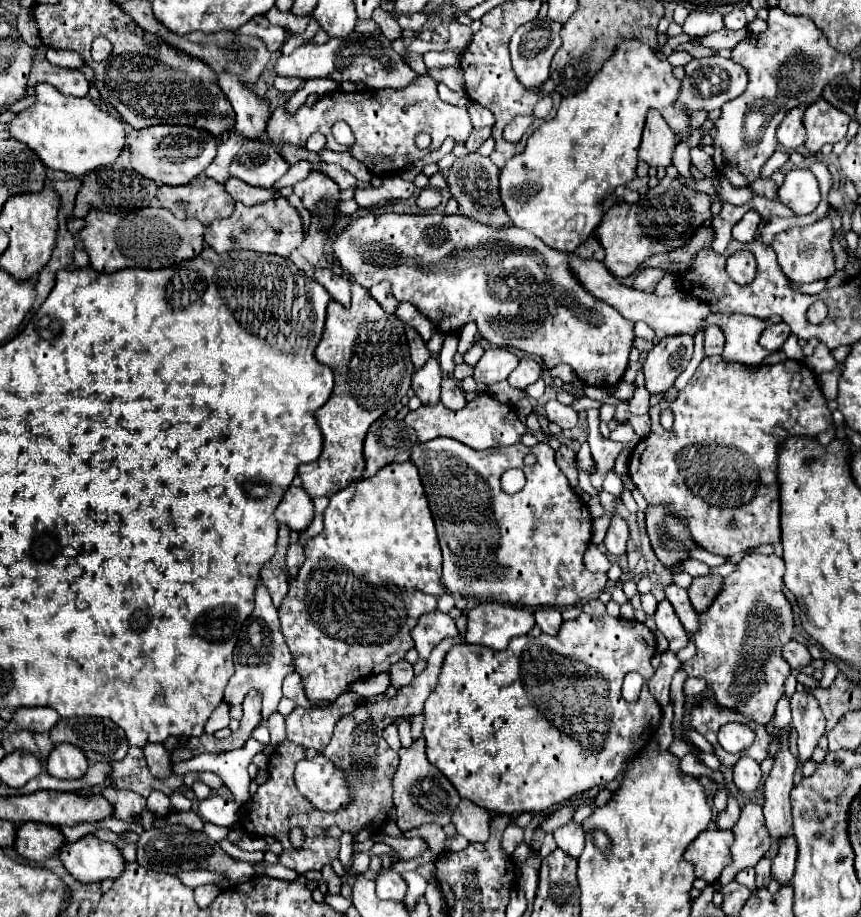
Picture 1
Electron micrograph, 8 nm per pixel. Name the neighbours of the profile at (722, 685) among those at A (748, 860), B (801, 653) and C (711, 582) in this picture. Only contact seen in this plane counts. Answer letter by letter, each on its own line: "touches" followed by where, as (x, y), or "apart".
A: apart
B: touches (782, 654)
C: touches (714, 598)

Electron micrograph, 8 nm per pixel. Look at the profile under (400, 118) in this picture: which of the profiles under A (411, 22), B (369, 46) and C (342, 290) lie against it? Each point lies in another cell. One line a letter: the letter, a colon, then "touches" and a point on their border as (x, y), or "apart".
A: apart
B: touches (392, 88)
C: apart

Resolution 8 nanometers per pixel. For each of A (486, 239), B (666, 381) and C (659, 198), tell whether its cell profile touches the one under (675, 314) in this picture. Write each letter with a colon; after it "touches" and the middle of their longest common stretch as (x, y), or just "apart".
A: touches (595, 296)
B: touches (675, 335)
C: touches (611, 273)

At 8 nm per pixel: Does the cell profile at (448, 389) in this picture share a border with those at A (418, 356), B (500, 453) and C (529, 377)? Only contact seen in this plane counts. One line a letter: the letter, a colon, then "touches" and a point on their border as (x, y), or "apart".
A: apart
B: apart
C: apart

